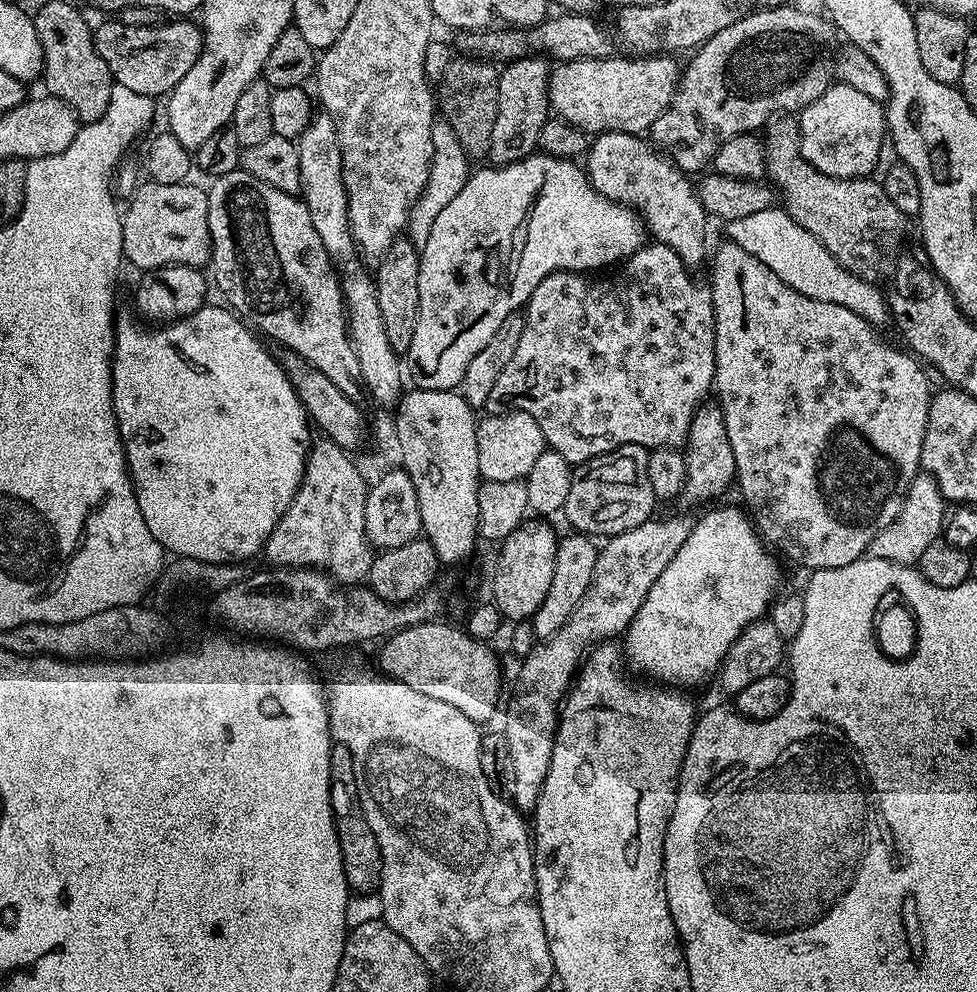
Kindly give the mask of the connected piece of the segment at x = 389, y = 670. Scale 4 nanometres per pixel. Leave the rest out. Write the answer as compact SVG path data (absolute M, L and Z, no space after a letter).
M440 623L416 624L387 637L379 645L379 671L390 680L414 686L418 694L458 706L466 718L484 726L500 704L500 664L487 643L469 636L463 627L447 628Z

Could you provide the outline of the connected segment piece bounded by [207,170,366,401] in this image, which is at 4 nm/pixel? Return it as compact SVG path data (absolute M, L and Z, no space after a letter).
M242 170L217 176L211 181L211 184L212 188L209 187L207 189L208 229L212 239L212 258L210 261L212 272L210 271L210 280L214 285L215 291L217 288L228 299L226 301L227 307L235 312L237 316L247 318L249 321L256 320L257 325L255 324L255 327L257 329L260 327L261 330L259 329L259 331L265 337L268 335L272 340L281 340L288 347L287 351L289 353L301 356L301 358L307 360L312 367L318 369L322 374L326 374L326 378L330 378L330 382L334 382L334 386L338 386L338 390L342 390L342 394L346 394L351 400L359 401L361 399L360 395L365 395L366 389L360 379L358 354L352 345L350 325L342 295L342 284L338 279L337 273L336 276L332 273L333 261L329 257L326 246L322 246L322 238L318 238L318 230L314 230L314 222L310 222L310 210L304 205L303 199L299 195L291 196L286 194L282 190L278 190L274 186L270 186Z

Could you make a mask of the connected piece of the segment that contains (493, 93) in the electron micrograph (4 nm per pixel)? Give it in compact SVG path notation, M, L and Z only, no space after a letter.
M460 54L452 59L450 66L446 66L446 74L442 74L438 82L439 115L447 120L454 134L458 134L458 142L462 142L469 161L483 161L490 150L494 118L498 118L499 81L500 73L495 63Z

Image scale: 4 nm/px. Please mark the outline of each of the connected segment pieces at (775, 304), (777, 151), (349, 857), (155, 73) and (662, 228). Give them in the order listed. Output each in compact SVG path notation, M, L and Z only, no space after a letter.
M731 242L724 245L711 257L712 260L712 305L714 306L714 322L716 323L716 378L714 396L718 407L724 415L726 438L730 438L730 450L734 450L736 463L735 483L740 484L740 492L744 495L747 511L761 540L769 549L775 550L781 557L789 556L796 564L807 570L833 568L834 566L850 566L850 562L861 559L871 549L874 538L902 510L908 497L912 480L921 471L922 442L926 438L928 411L932 401L933 389L928 389L928 376L925 365L915 355L907 351L899 352L887 344L862 317L856 313L855 307L847 308L834 302L822 302L814 298L806 298L806 294L798 294L770 266L766 266L750 250L742 250L742 246Z
M777 119L767 132L764 140L764 152L768 155L766 176L785 200L783 211L792 216L798 226L810 230L810 234L822 242L825 253L831 259L832 256L836 259L833 261L839 267L864 282L878 279L888 255L890 260L901 247L900 239L909 224L902 210L898 210L898 206L886 198L883 183L818 171L813 164L804 160L800 152L800 130L795 119Z
M333 743L330 770L332 771L330 806L338 834L338 846L342 850L342 866L346 874L346 882L353 893L375 893L380 887L384 859L380 853L378 838L374 838L374 830L370 830L370 822L366 822L366 814L362 810L362 802L358 798L356 789L354 758L350 754L350 750L346 750L346 746Z
M108 18L105 24L95 25L94 39L98 54L108 63L113 81L126 90L134 90L139 96L153 98L167 97L172 87L182 78L204 49L204 34L199 23L191 24L191 19L176 18L173 24L157 23L155 26L124 25L117 18Z
M601 132L591 141L586 153L587 160L588 181L592 183L599 196L605 196L613 202L627 204L643 220L651 239L655 243L670 246L670 250L674 250L674 254L678 254L678 258L682 258L684 264L689 266L700 264L704 260L704 255L706 255L706 260L709 255L708 223L710 223L710 217L702 206L697 185L693 181L691 184L688 181L691 180L689 173L681 172L667 156L658 151L655 144L635 132Z

